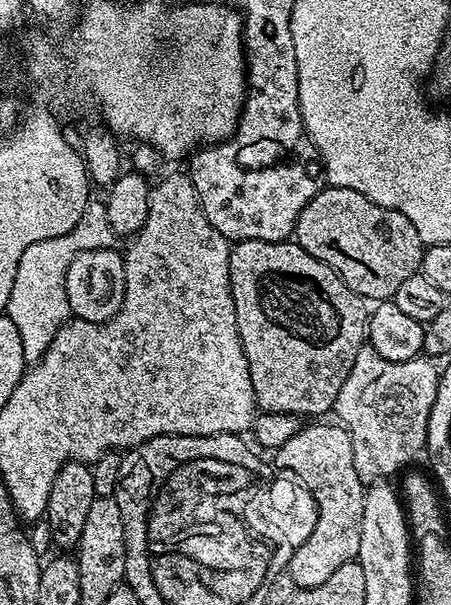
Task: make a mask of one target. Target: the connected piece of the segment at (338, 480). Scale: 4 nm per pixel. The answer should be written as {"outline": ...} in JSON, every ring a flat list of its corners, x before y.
{"outline":[[324,422,305,423,298,430,298,434,294,434,294,438,288,439,281,448,275,449,274,452,274,456,276,456,276,460,274,459,275,467,287,470,297,480,301,480,306,486,306,490,310,490,318,510,318,518,314,522,314,530,311,532,310,538,306,538,306,542,302,542,302,546,298,546,298,550,294,550,286,569,294,578,297,589,322,586,322,582,326,582,326,578,330,578,330,574,334,574,334,570,338,570,338,566,356,560,362,535,363,500,366,484,365,481,358,478,358,470,354,470,354,450,350,446,350,434,347,428,339,423,320,423]]}

